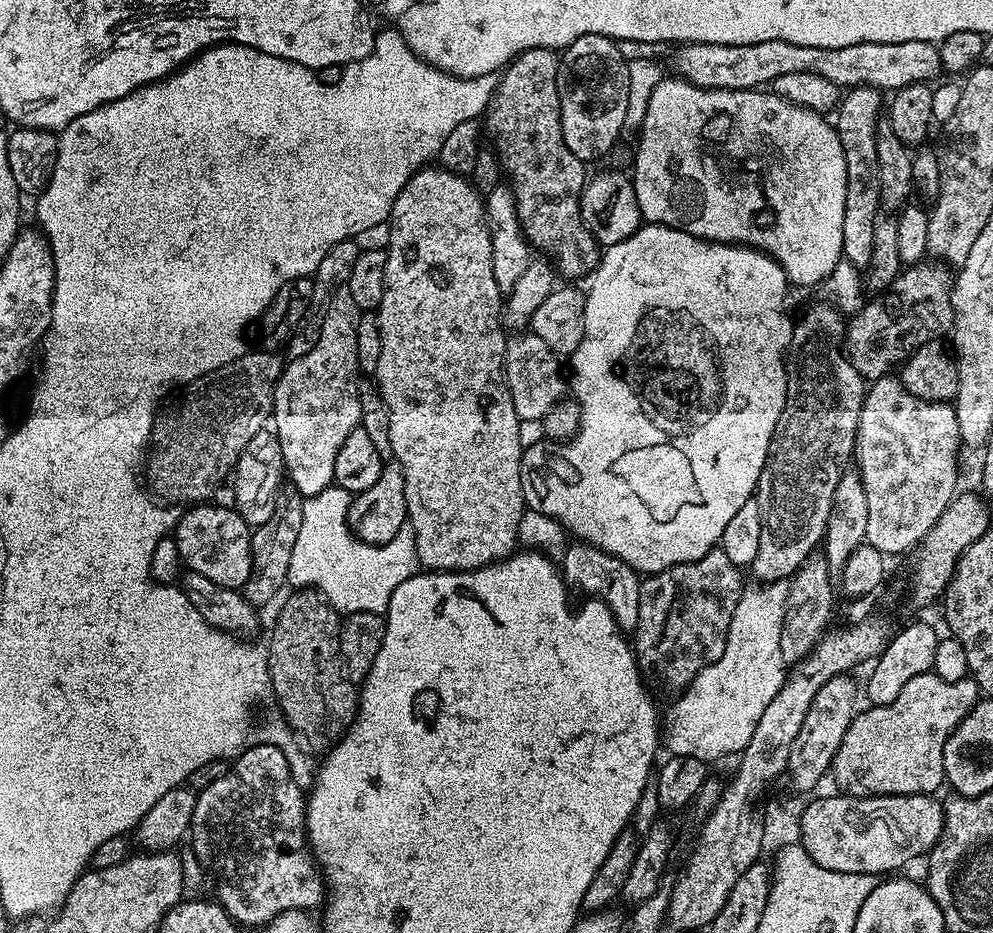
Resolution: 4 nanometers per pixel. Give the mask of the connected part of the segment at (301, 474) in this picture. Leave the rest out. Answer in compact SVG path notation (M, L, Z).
M348 287L337 290L331 297L326 311L323 313L322 330L318 334L318 342L314 342L314 350L295 357L283 369L280 380L273 391L273 408L271 423L274 425L276 437L282 446L282 458L289 481L296 483L301 497L321 496L334 484L334 460L342 450L346 438L350 438L353 430L360 427L360 393L362 373L358 354L356 353L356 328L360 324L362 310L354 302Z

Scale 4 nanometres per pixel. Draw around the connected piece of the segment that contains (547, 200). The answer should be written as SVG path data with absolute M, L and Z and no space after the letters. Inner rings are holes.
M527 48L525 52L520 53L503 69L496 93L488 104L488 111L482 117L482 124L486 129L486 136L492 139L490 147L496 153L503 175L516 199L520 229L528 239L529 245L537 253L554 262L554 267L561 277L569 276L572 279L569 281L576 282L579 276L588 278L596 271L602 248L593 229L588 229L580 217L580 195L584 196L586 192L586 164L572 153L570 146L566 146L566 138L562 138L558 98L559 65L560 56L551 48Z

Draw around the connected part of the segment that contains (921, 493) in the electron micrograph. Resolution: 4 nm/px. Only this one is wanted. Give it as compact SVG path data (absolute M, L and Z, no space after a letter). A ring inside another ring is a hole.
M889 374L871 381L865 391L854 456L855 463L860 463L858 471L864 482L869 511L866 540L885 554L904 552L908 547L915 547L948 509L957 491L956 454L962 448L955 407L951 403L943 404L940 400L923 400L894 377Z

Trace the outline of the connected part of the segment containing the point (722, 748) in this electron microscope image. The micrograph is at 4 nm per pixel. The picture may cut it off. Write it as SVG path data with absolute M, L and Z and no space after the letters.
M773 580L771 582L760 582L752 588L752 586L745 587L740 594L740 601L734 610L734 618L730 618L730 630L726 638L726 650L722 650L722 658L718 658L718 662L714 662L710 666L706 666L694 678L694 682L688 685L679 693L680 701L672 708L672 714L666 718L666 748L668 744L668 752L673 756L693 756L705 762L713 762L719 756L728 756L739 754L743 752L744 747L750 742L750 738L754 734L754 726L758 726L758 718L762 718L762 713L766 711L766 706L770 706L770 702L774 702L774 694L778 694L782 690L784 681L786 679L786 665L782 658L782 634L784 633L784 615L786 614L786 606L788 605L788 585L789 581Z

